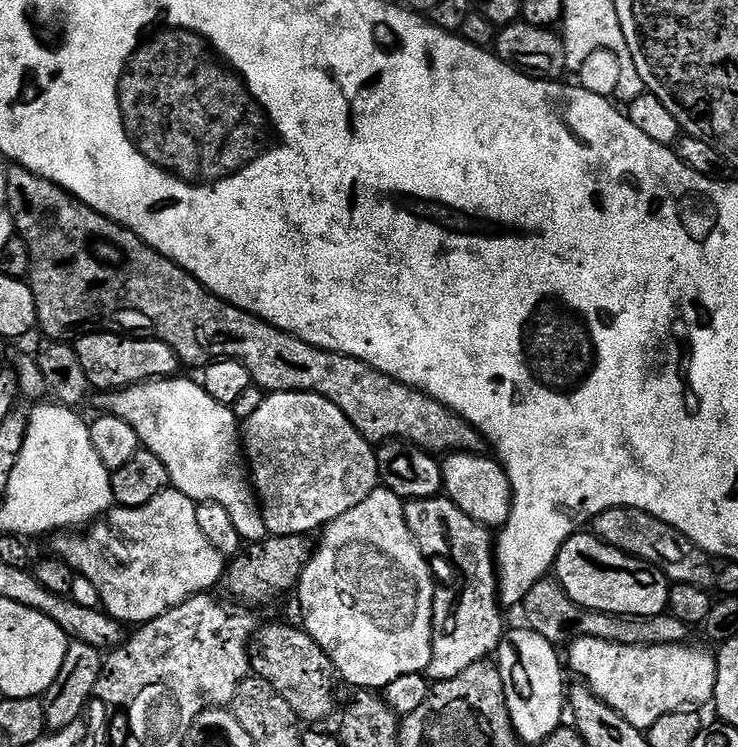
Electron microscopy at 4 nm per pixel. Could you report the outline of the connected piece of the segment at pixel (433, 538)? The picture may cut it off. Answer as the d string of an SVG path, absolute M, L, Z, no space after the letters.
M444 494L407 501L404 518L416 545L425 556L449 560L460 571L460 593L456 596L452 624L433 623L432 657L426 673L432 682L449 680L462 674L466 666L489 659L497 651L506 631L506 624L500 617L502 608L498 603L494 540L491 535L488 537L489 529L485 525L470 518L470 514L463 512Z

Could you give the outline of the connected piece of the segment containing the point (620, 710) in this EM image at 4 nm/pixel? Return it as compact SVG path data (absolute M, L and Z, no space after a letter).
M578 638L571 641L567 645L566 651L568 651L568 660L566 656L566 664L569 668L572 667L572 672L579 678L585 688L589 688L594 695L601 700L606 706L610 706L618 714L622 714L622 718L626 718L626 722L630 722L630 726L641 730L647 730L654 726L654 722L658 722L658 718L662 718L666 714L671 712L678 712L681 710L691 709L694 704L704 704L713 699L716 694L716 658L710 651L707 652L704 648L691 648L691 643L685 642L683 644L655 644L654 646L622 646L621 644L615 644L614 642L602 642L598 638Z

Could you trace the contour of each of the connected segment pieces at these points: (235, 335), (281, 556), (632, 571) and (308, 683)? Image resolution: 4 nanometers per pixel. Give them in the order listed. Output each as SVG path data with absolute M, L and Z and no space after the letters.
M12 166L6 172L7 184L2 189L3 195L8 195L8 207L6 212L10 215L12 223L15 225L15 235L21 236L26 242L26 250L28 251L28 275L26 283L32 289L34 294L34 302L36 303L36 323L39 331L44 331L43 334L48 338L72 338L77 334L91 332L93 330L103 330L106 332L118 332L121 334L139 334L141 336L150 336L153 340L161 340L166 342L166 346L170 346L176 351L177 356L185 365L199 365L201 362L207 362L213 358L223 358L225 360L237 360L242 362L242 366L246 366L246 370L250 374L253 385L263 390L265 393L273 392L313 392L319 396L327 396L336 401L338 410L342 410L342 414L346 414L346 418L360 431L366 439L373 442L387 442L389 440L398 440L407 442L416 448L422 448L426 452L433 454L455 454L458 452L470 452L480 454L485 451L486 441L480 432L470 422L466 422L454 410L450 410L442 402L438 402L432 396L428 396L425 392L420 392L416 388L412 388L408 384L403 384L401 380L396 380L392 376L387 376L384 372L378 372L375 368L371 368L364 360L355 360L353 356L341 356L338 352L328 352L325 348L319 348L313 344L307 344L304 340L298 339L297 336L290 332L283 332L281 328L275 328L274 325L268 323L261 316L255 316L252 312L242 310L233 304L227 304L224 300L219 300L213 296L207 288L195 280L190 273L185 272L183 268L179 268L176 263L170 258L166 258L161 252L156 252L146 241L138 239L129 228L124 228L121 224L116 224L112 220L106 219L101 212L95 212L93 208L87 208L85 204L68 195L64 189L59 188L54 182L50 182L46 178L42 178L38 174L34 174L30 170L19 166Z
M268 534L263 540L245 543L235 556L227 561L224 570L222 588L229 592L231 599L241 606L252 610L260 610L263 604L279 598L283 592L291 593L300 582L301 570L308 564L309 557L314 551L314 544L307 535L302 536L274 536Z
M577 534L560 547L554 576L575 604L615 616L663 616L668 607L670 581L664 573L636 556L611 548L594 534Z
M261 623L248 644L248 663L255 675L270 682L270 686L274 686L274 690L278 690L278 694L282 694L282 698L290 702L294 714L301 721L309 720L312 723L309 725L316 726L319 725L316 724L319 720L324 720L331 714L332 707L336 704L336 696L332 693L332 676L334 680L332 660L324 653L322 646L314 642L311 634L304 631L303 627L291 628L288 624Z

